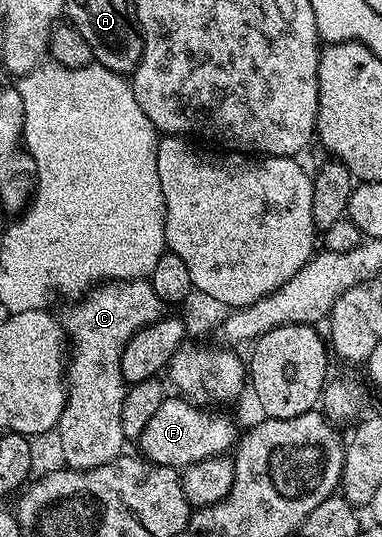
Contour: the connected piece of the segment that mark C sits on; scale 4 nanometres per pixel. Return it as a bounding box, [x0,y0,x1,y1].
[56,278,164,470]

